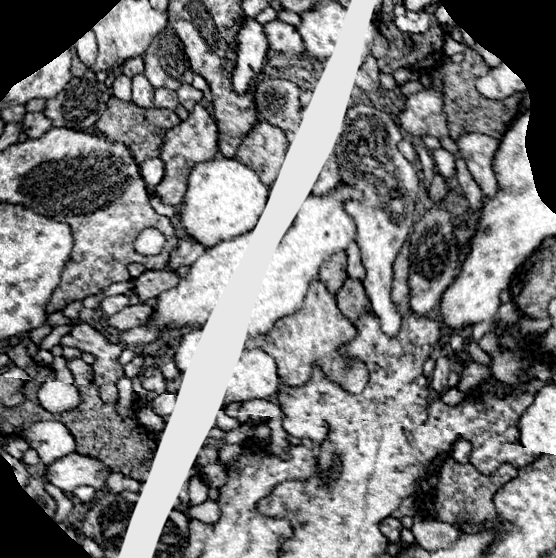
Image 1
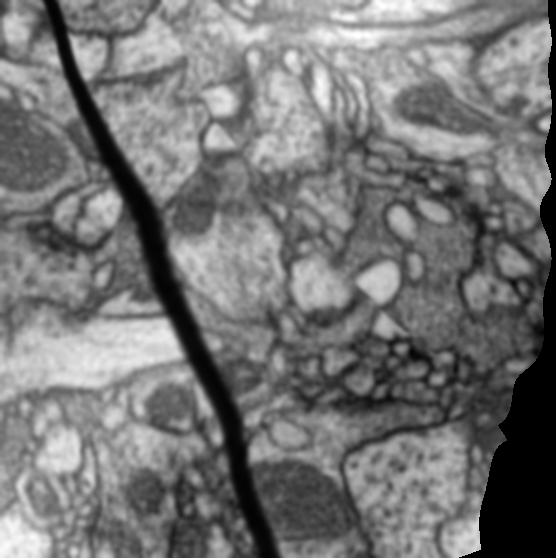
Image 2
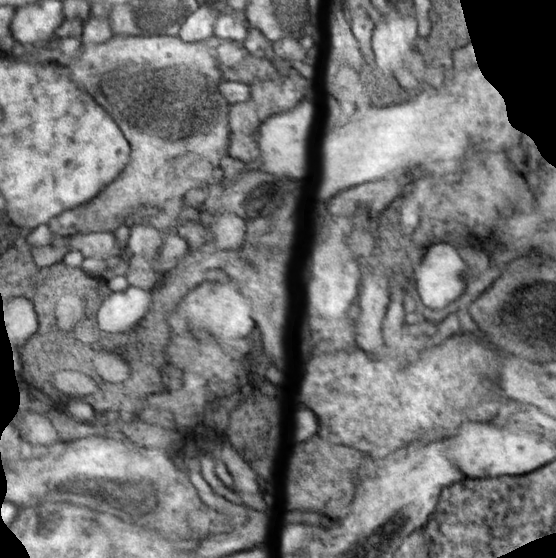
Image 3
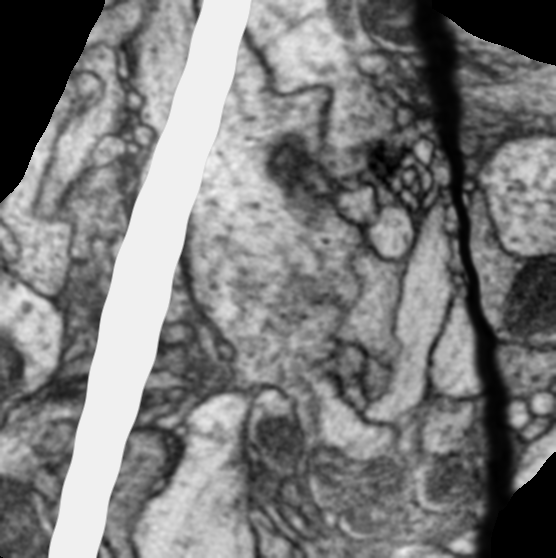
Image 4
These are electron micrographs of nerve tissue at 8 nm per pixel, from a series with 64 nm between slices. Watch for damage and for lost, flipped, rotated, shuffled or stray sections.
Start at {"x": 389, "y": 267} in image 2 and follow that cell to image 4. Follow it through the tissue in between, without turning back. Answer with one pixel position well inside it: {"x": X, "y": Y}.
{"x": 423, "y": 150}

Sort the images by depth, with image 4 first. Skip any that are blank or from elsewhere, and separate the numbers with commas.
4, 1, 3, 2

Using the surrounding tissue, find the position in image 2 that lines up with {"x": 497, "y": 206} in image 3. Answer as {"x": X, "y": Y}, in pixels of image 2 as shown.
{"x": 17, "y": 266}

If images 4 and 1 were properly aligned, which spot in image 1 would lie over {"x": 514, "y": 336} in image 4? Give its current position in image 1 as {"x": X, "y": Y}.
{"x": 121, "y": 162}

